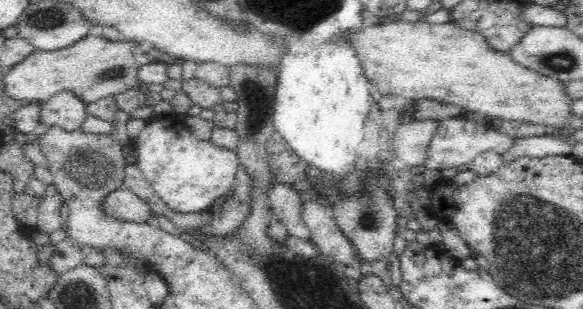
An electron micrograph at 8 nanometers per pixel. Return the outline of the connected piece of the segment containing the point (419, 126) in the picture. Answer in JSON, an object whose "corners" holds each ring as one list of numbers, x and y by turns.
{"corners":[[439,120,401,122,391,133,393,158,403,161,407,168,422,168,429,139,434,135,438,122]]}

